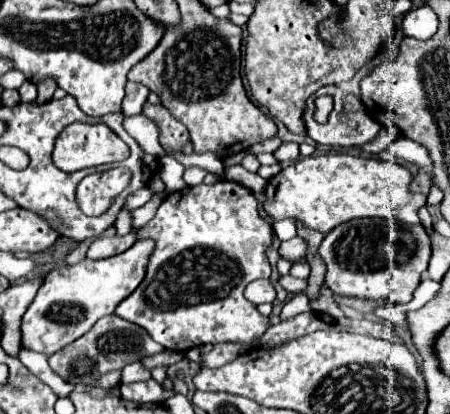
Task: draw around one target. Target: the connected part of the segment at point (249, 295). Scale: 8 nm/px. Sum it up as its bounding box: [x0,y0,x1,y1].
[245,280,277,306]

